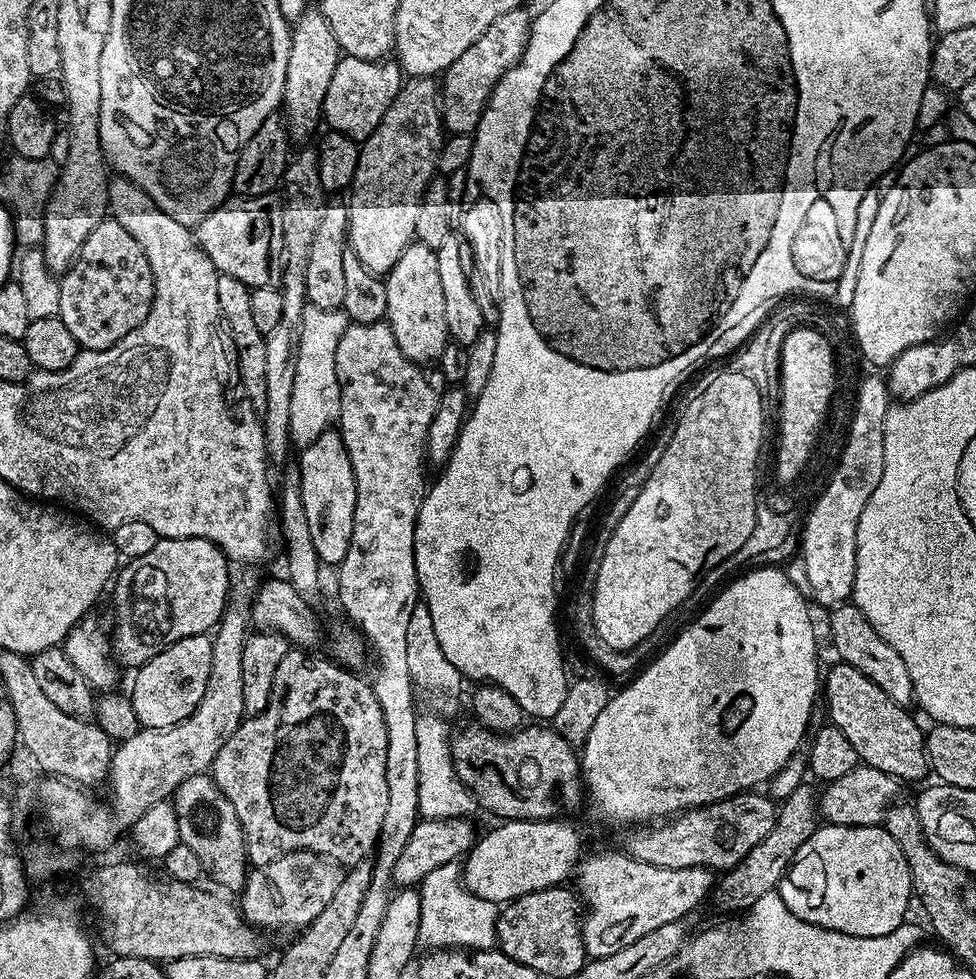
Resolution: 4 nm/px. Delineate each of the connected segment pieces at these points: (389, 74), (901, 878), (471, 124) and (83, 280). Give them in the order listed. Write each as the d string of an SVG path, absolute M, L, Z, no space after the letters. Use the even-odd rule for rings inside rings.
M341 55L330 86L326 90L322 120L333 132L341 132L350 139L363 142L382 122L386 110L394 102L402 83L402 69L399 63L363 60L353 56Z
M825 823L802 842L792 859L786 878L778 885L780 897L794 914L811 924L828 930L855 936L885 936L899 924L905 923L908 903L913 903L914 893L910 866L894 838L883 826L842 826Z
M521 6L502 14L497 18L474 42L474 46L466 49L466 54L458 58L458 62L451 64L442 73L442 83L438 88L438 103L440 115L445 129L454 136L472 136L480 125L480 119L488 106L488 99L492 97L492 90L500 79L507 74L515 64L520 62L522 54L528 45L528 35L532 33L533 13Z
M105 218L90 230L82 250L67 272L59 277L59 317L66 322L66 330L74 334L81 349L97 352L106 350L130 330L138 330L150 314L154 302L154 274L150 274L150 262L134 237L111 218Z

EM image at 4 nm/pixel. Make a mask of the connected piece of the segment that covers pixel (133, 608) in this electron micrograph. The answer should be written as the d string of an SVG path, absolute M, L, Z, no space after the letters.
M162 538L158 546L142 554L142 558L127 561L117 571L110 588L112 608L116 611L116 628L114 624L111 633L113 657L121 665L129 664L129 669L135 670L182 638L211 633L224 619L224 608L228 604L228 567L230 561L223 550L206 538Z

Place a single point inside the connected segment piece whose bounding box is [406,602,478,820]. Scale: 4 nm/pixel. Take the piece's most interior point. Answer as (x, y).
(441, 795)

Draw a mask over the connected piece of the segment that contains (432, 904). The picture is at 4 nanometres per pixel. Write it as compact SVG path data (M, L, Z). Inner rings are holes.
M446 862L446 866L438 866L426 874L426 878L418 885L422 918L418 922L420 944L425 949L434 948L462 948L465 950L486 950L497 947L496 943L496 917L498 905L486 902L486 898L478 898L478 894L464 885L464 873L457 862Z

